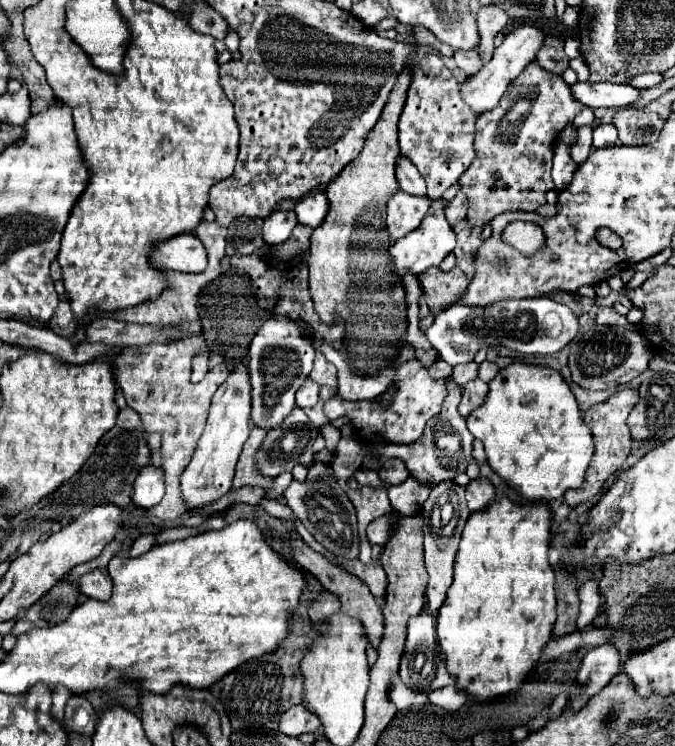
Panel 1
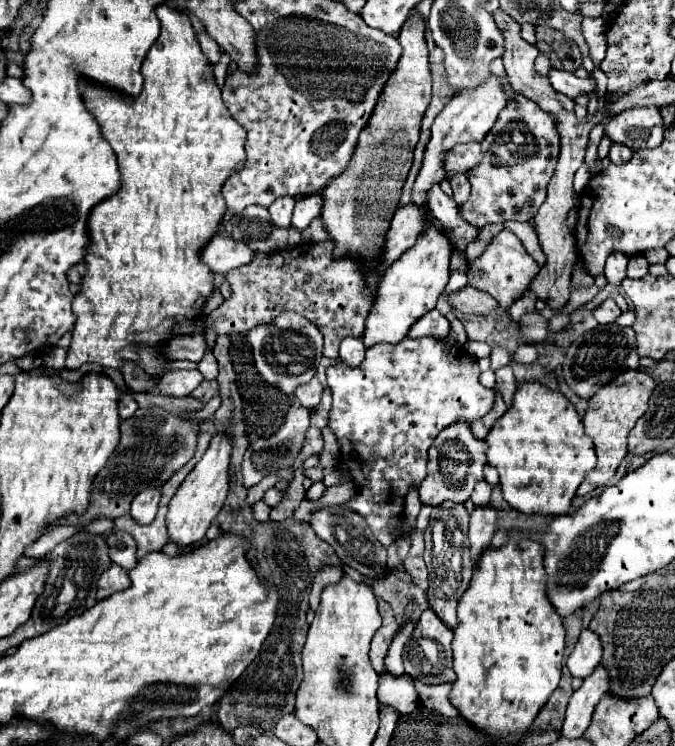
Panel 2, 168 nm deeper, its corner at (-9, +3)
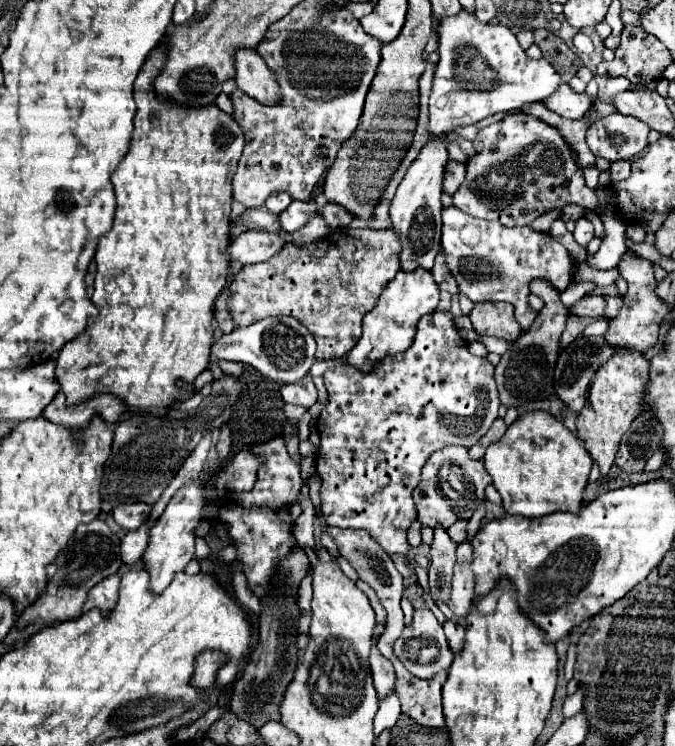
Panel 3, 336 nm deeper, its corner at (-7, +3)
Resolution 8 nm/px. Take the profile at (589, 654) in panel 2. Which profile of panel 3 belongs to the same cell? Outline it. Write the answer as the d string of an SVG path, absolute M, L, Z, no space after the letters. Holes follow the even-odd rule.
M577 690L575 694L567 696L565 704L563 704L563 716L565 718L571 718L575 716L577 712L581 712L581 690Z

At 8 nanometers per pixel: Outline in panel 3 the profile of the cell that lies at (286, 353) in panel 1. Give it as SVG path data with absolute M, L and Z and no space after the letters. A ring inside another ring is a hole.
M275 316L245 328L235 328L231 334L221 336L213 344L211 356L219 360L235 360L249 364L255 370L259 370L263 376L289 384L309 374L309 368L315 362L315 342L309 330L305 330L305 326L301 326L301 322L297 322L295 318Z

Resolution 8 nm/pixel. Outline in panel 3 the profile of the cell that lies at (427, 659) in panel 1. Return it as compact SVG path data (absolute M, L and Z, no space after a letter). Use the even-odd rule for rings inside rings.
M427 608L413 612L413 622L403 628L401 636L393 644L393 652L401 664L417 678L431 678L437 670L447 670L453 662L453 652L447 646L443 628ZM419 650L437 652L431 654L427 662L421 662Z

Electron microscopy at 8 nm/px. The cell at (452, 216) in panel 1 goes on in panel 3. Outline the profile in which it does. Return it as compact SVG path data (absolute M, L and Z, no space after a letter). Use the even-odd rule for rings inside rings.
M449 160L445 164L445 178L443 178L443 190L447 194L455 194L457 192L457 186L461 186L465 178L465 164L463 162L455 162L455 160Z

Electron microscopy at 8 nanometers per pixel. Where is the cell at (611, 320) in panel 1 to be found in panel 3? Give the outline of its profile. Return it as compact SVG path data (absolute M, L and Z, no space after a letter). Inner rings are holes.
M585 296L577 304L573 304L569 310L569 316L579 318L599 318L605 312L605 298L603 296Z

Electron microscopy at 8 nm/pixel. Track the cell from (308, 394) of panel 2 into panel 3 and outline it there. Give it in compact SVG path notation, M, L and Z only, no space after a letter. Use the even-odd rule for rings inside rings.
M305 376L293 384L283 384L279 392L281 392L283 402L289 402L289 404L299 404L299 406L311 408L317 402L317 388L315 388L311 376Z

